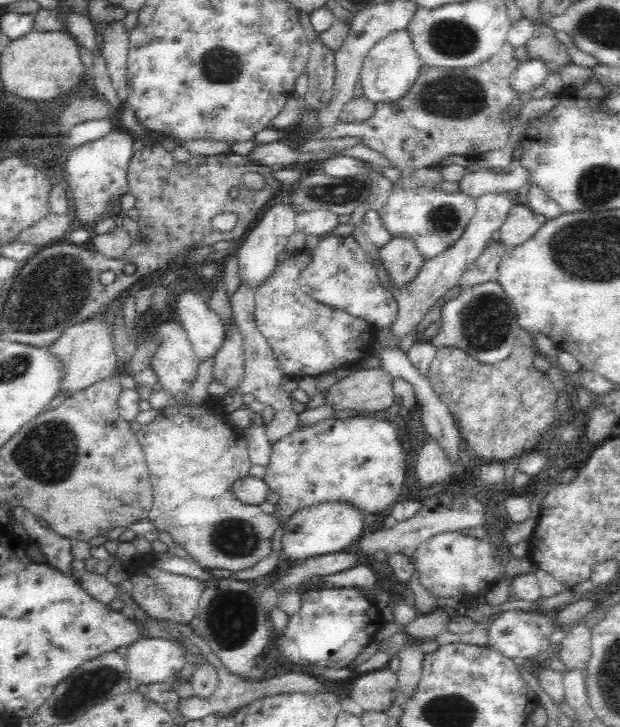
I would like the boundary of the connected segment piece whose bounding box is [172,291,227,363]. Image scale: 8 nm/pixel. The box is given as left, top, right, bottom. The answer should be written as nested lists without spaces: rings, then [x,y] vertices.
[[[189,291],[172,302],[180,315],[181,327],[186,333],[193,357],[198,362],[214,358],[226,340],[226,325],[196,291]]]

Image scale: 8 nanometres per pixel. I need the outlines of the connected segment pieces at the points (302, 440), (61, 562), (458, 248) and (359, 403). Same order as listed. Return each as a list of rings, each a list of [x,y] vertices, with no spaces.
[[[332,414],[330,418],[324,418],[320,422],[300,426],[272,444],[263,479],[278,496],[274,515],[278,519],[279,526],[284,527],[300,510],[323,505],[324,502],[343,502],[366,515],[374,515],[393,506],[404,488],[406,470],[410,463],[407,456],[409,444],[398,435],[392,423],[372,416],[336,418]]]
[[[15,506],[14,516],[17,521],[23,524],[33,542],[38,543],[46,560],[65,575],[74,577],[75,571],[72,569],[74,555],[72,555],[71,539],[58,534],[51,526],[44,528],[40,519],[24,506]]]
[[[489,193],[474,198],[477,210],[464,236],[454,246],[445,250],[444,253],[438,254],[436,258],[425,260],[417,278],[409,286],[392,290],[398,303],[398,318],[392,322],[392,331],[396,333],[396,337],[400,337],[400,340],[402,340],[406,334],[410,334],[423,320],[428,312],[426,310],[439,298],[442,298],[448,290],[454,289],[458,280],[460,280],[461,272],[466,270],[466,267],[476,256],[486,250],[489,246],[488,240],[492,238],[491,236],[496,230],[504,225],[510,210],[513,208],[512,202],[506,195],[504,193]]]
[[[384,367],[365,368],[352,371],[348,376],[343,377],[338,382],[332,384],[325,394],[325,404],[332,406],[333,410],[365,410],[365,411],[382,411],[390,408],[392,404],[398,401],[396,394],[394,394],[394,377],[392,373],[386,371]]]

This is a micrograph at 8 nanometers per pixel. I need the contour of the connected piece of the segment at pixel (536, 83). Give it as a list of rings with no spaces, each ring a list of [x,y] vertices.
[[[528,59],[520,62],[519,67],[508,78],[510,88],[515,94],[530,94],[540,88],[548,76],[547,66],[543,60]]]

